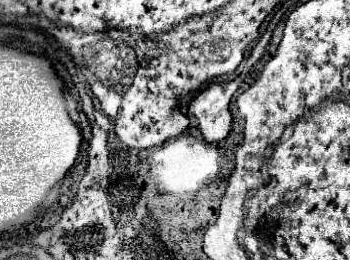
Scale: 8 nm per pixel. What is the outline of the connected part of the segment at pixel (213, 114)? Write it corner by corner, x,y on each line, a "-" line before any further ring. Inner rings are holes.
238,82
211,83
190,102
190,114
198,118
198,128
206,142
220,142
230,134
232,114
228,110

